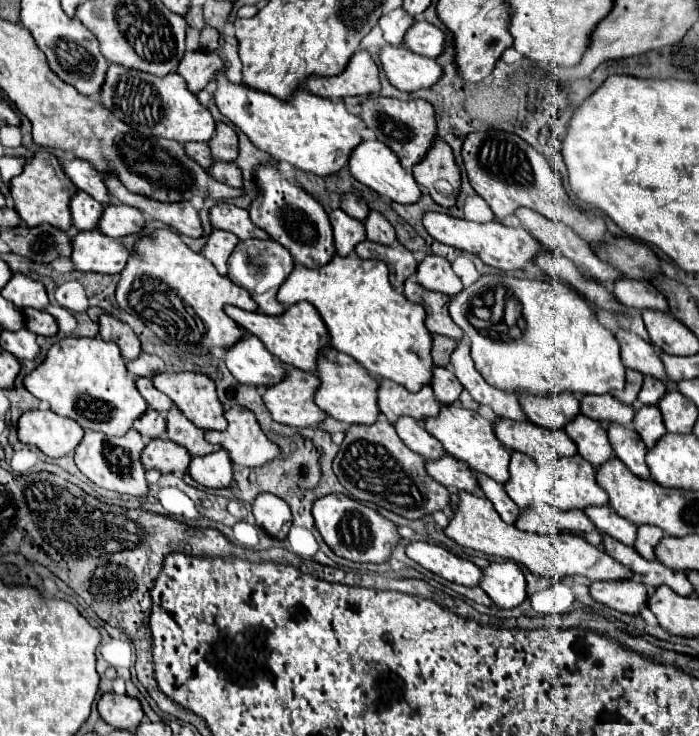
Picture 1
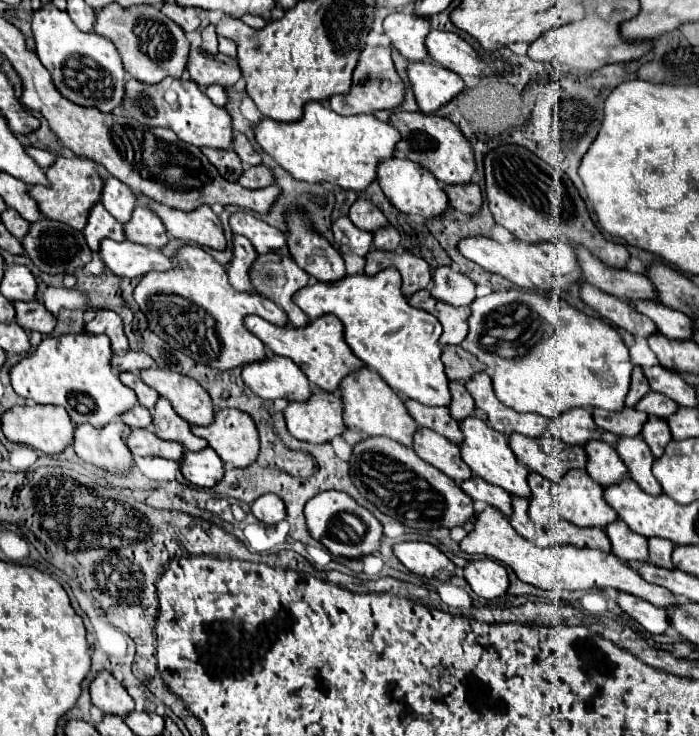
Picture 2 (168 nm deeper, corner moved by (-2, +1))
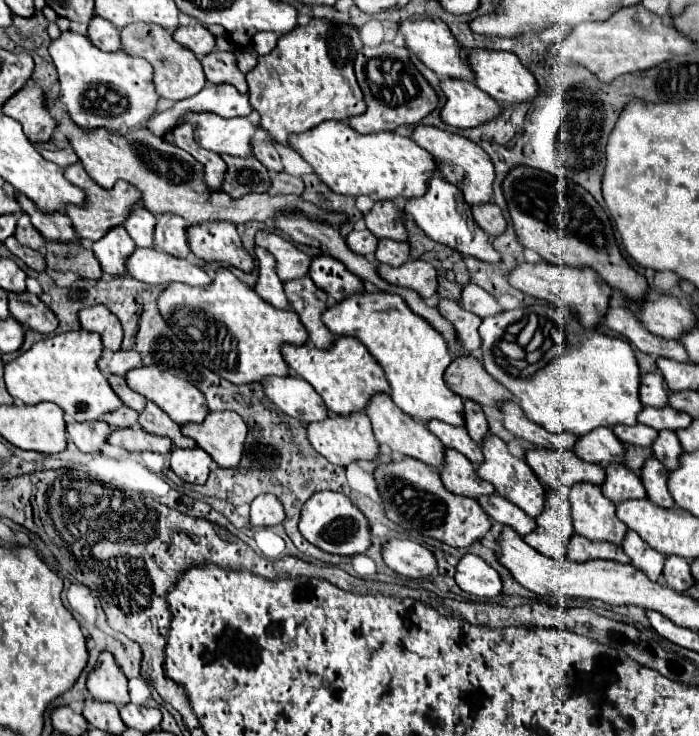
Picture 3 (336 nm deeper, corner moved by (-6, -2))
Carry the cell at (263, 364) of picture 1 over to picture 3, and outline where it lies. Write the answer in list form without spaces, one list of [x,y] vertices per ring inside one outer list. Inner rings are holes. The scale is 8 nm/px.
[[[297,374],[267,376],[263,380],[263,392],[279,410],[301,420],[303,424],[323,420],[327,416],[327,406],[323,406],[317,390]]]

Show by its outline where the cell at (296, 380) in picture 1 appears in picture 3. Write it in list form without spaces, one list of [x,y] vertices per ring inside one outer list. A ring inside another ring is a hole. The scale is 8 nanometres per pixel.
[[[329,412],[329,416],[321,422],[309,422],[305,426],[305,430],[307,430],[307,438],[309,438],[311,446],[321,456],[325,456],[329,462],[333,462],[337,466],[347,466],[355,460],[373,460],[379,454],[379,444],[375,442],[371,422],[363,412],[355,412],[355,414],[347,414],[347,416]]]

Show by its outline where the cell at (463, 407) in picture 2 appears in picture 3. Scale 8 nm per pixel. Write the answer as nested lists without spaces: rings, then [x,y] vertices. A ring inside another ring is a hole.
[[[465,400],[465,428],[469,432],[469,436],[481,444],[481,440],[485,438],[485,434],[489,432],[489,426],[487,426],[487,420],[485,420],[485,414],[481,410],[481,406],[477,406],[475,402],[471,400]]]

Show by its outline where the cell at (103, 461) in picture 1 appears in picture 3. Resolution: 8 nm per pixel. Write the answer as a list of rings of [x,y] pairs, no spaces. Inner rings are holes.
[[[67,422],[67,434],[81,452],[101,452],[101,446],[107,444],[113,428],[103,422]]]

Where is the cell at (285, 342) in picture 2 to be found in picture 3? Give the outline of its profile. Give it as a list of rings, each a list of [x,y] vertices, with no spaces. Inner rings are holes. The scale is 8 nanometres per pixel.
[[[337,336],[333,344],[325,350],[315,348],[311,344],[281,344],[281,354],[289,368],[305,378],[323,398],[325,406],[335,414],[351,414],[355,410],[363,410],[369,396],[377,392],[389,392],[387,380],[383,378],[383,370],[379,370],[379,364],[371,354],[367,354],[367,348],[351,336]]]

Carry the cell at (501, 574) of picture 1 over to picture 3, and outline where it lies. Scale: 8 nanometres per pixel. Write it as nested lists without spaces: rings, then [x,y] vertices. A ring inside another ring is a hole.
[[[465,554],[455,572],[455,582],[467,594],[479,598],[493,598],[501,594],[501,578],[485,560],[473,554]]]

